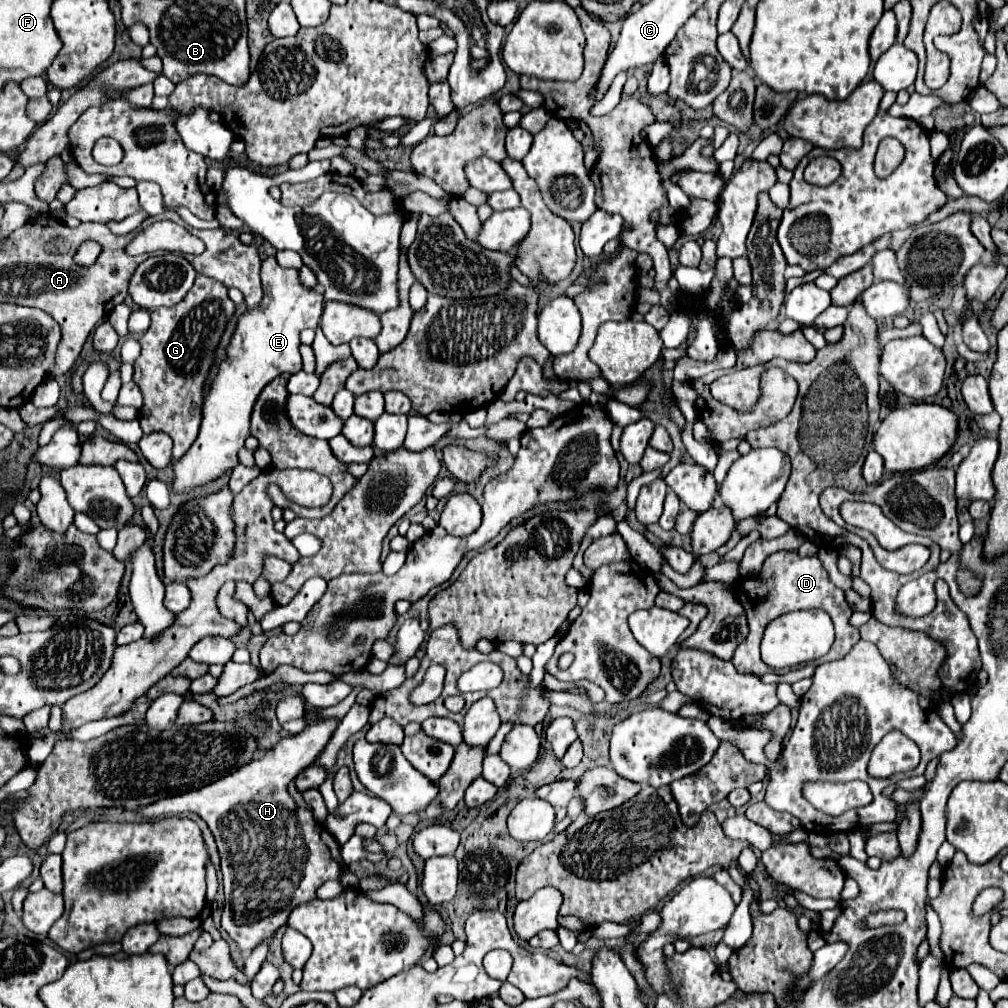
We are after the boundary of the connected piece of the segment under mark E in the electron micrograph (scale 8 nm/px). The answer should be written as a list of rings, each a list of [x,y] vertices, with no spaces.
[[[267,256],[261,266],[261,282],[265,296],[259,310],[247,310],[239,318],[227,350],[227,360],[221,364],[219,374],[207,392],[199,436],[187,454],[173,464],[173,486],[179,492],[205,484],[237,466],[237,452],[249,436],[249,416],[259,392],[279,374],[295,374],[301,370],[299,334],[303,328],[317,328],[321,324],[323,296],[319,290],[299,282],[297,268],[281,268],[275,256]]]

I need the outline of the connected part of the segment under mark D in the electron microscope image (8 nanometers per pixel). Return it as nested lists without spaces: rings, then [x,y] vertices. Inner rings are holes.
[[[775,552],[775,554],[771,554],[767,558],[767,562],[763,566],[763,574],[759,578],[743,578],[735,586],[735,594],[741,600],[743,608],[747,612],[747,618],[749,618],[749,636],[747,636],[745,642],[741,642],[737,646],[735,658],[731,660],[741,674],[763,676],[763,674],[771,672],[761,662],[759,644],[761,644],[761,636],[763,636],[763,630],[765,630],[767,622],[771,622],[773,618],[777,618],[777,616],[781,616],[785,612],[819,608],[819,610],[825,610],[831,616],[831,620],[835,624],[835,642],[833,642],[831,650],[823,658],[815,660],[815,666],[819,666],[823,662],[831,662],[831,660],[843,658],[853,648],[853,644],[859,642],[859,630],[849,624],[849,616],[853,614],[853,610],[847,606],[843,590],[837,588],[829,580],[829,572],[823,568],[823,564],[821,564],[821,560],[817,556],[801,558],[797,552]],[[767,568],[777,568],[777,570],[775,570],[773,576],[767,578]]]

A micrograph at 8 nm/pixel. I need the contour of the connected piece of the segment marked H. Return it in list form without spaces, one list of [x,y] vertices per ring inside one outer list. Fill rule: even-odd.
[[[327,718],[327,720],[313,722],[303,732],[281,738],[275,744],[275,748],[265,750],[261,756],[251,760],[247,766],[241,766],[233,774],[219,778],[217,782],[211,782],[209,786],[203,786],[199,790],[163,798],[141,810],[141,814],[149,818],[197,812],[207,822],[207,826],[211,828],[215,836],[219,854],[221,854],[221,870],[223,870],[223,884],[225,884],[225,908],[223,908],[221,926],[237,942],[237,948],[241,950],[243,956],[249,956],[265,940],[273,940],[279,926],[287,922],[285,916],[291,908],[315,898],[315,890],[323,882],[327,880],[339,882],[345,872],[345,862],[341,858],[339,842],[335,842],[333,834],[325,830],[323,824],[317,824],[317,820],[313,818],[309,810],[297,808],[293,798],[287,792],[287,784],[303,768],[311,766],[315,758],[319,756],[319,752],[325,748],[325,744],[329,742],[331,734],[337,728],[337,722],[339,718]]]

